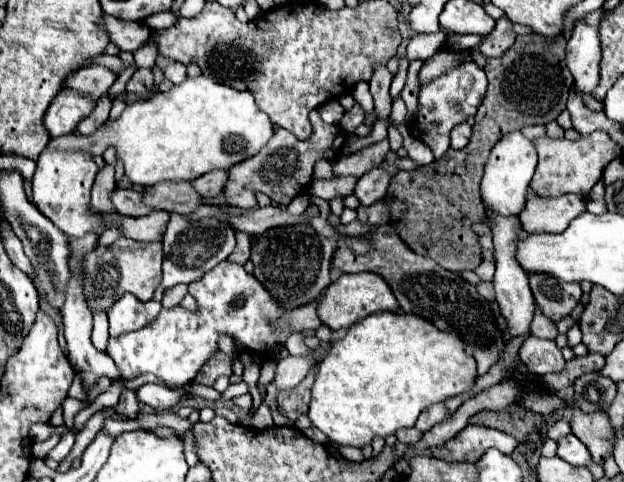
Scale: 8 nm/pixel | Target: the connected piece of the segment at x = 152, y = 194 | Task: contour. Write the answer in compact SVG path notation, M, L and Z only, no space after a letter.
M166 181L142 191L144 203L154 209L190 215L202 203L202 197L194 191L188 181Z

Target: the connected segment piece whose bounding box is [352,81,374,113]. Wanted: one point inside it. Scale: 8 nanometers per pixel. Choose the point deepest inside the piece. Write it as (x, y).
(361, 93)

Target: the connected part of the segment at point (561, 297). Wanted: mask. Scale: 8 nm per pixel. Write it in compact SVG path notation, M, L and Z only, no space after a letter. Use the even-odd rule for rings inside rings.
M530 275L530 289L536 305L552 323L558 323L580 303L580 283L566 283L550 275Z

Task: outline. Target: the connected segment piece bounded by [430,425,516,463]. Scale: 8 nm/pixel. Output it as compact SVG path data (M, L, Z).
M468 425L464 427L454 439L446 441L444 447L432 447L430 453L438 459L446 461L478 461L482 453L490 447L496 447L502 453L512 453L516 447L516 439L512 435L506 435L496 429L480 427L480 425Z

